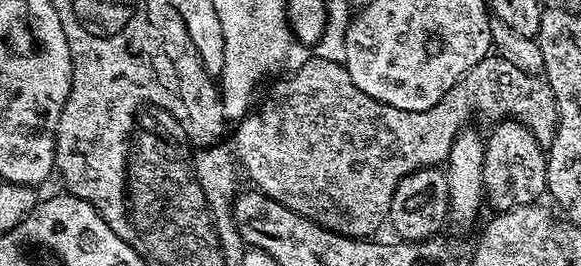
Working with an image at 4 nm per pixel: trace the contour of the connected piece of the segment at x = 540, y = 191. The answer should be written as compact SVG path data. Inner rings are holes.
M506 120L498 122L490 134L486 134L485 151L485 187L486 200L491 201L499 211L516 209L522 205L534 205L539 196L547 193L547 154L544 146L520 121Z

